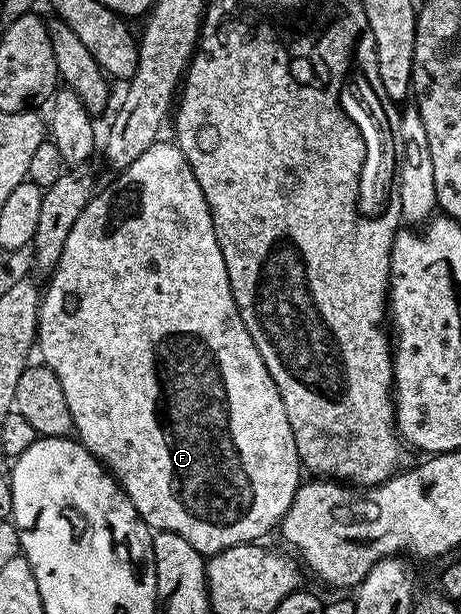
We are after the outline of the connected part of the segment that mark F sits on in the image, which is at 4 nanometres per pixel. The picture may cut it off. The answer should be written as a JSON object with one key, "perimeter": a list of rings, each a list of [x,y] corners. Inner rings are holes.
{"perimeter":[[[157,141],[153,145],[149,145],[149,149],[145,149],[145,153],[141,153],[141,157],[137,157],[137,161],[133,161],[133,165],[129,165],[114,176],[116,179],[100,195],[99,192],[92,194],[86,209],[81,213],[81,217],[77,217],[73,229],[69,229],[69,238],[65,240],[65,249],[61,249],[59,264],[49,275],[51,284],[48,285],[47,291],[45,287],[41,295],[37,351],[38,354],[43,354],[42,362],[45,366],[53,373],[57,373],[57,381],[61,381],[61,389],[65,389],[65,401],[69,401],[69,413],[73,417],[73,425],[75,426],[74,434],[83,444],[83,447],[89,449],[89,453],[93,453],[95,458],[115,476],[116,483],[122,487],[123,492],[129,497],[129,501],[133,501],[133,505],[144,523],[151,528],[152,532],[172,531],[181,537],[185,537],[185,541],[189,541],[189,545],[193,545],[193,549],[197,549],[204,557],[210,557],[216,555],[218,551],[229,549],[233,545],[262,540],[264,538],[262,535],[266,531],[271,531],[274,527],[276,530],[282,524],[285,513],[293,505],[293,497],[301,482],[301,476],[299,476],[301,464],[297,453],[297,441],[293,441],[293,429],[289,425],[289,417],[285,413],[285,401],[281,401],[281,393],[277,393],[277,385],[273,381],[273,377],[269,377],[269,369],[265,369],[265,361],[261,361],[261,353],[257,353],[257,345],[253,345],[253,337],[249,337],[249,329],[245,329],[245,323],[241,321],[241,313],[233,301],[233,293],[229,285],[229,273],[225,269],[225,257],[221,257],[221,245],[217,245],[217,233],[213,229],[213,217],[209,213],[205,193],[201,193],[201,185],[197,185],[197,177],[193,177],[193,169],[182,149],[174,142],[163,142]]]}

